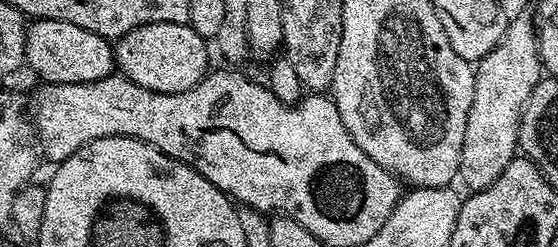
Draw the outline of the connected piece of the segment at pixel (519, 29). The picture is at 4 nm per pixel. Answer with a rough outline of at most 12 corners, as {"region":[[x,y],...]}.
{"region":[[533,18],[475,62],[459,184],[490,187],[517,156],[542,79]]}

